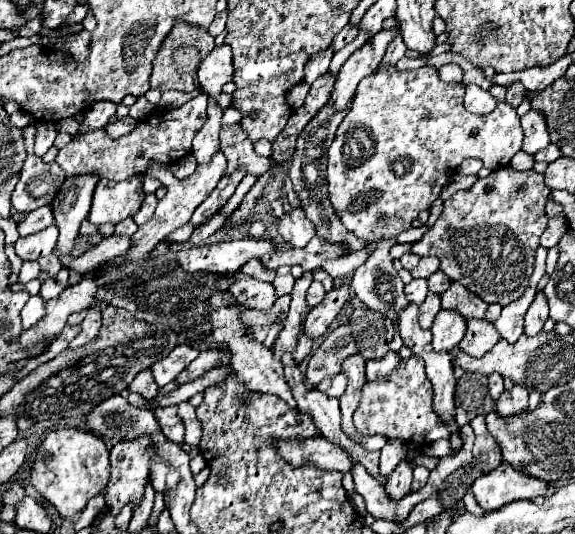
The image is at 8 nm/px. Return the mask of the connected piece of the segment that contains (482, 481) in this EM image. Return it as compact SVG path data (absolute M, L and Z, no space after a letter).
M502 462L494 472L482 474L472 482L466 482L480 508L490 512L492 508L502 508L512 500L524 500L534 496L544 496L548 482L536 480L524 472L514 470L510 464Z

